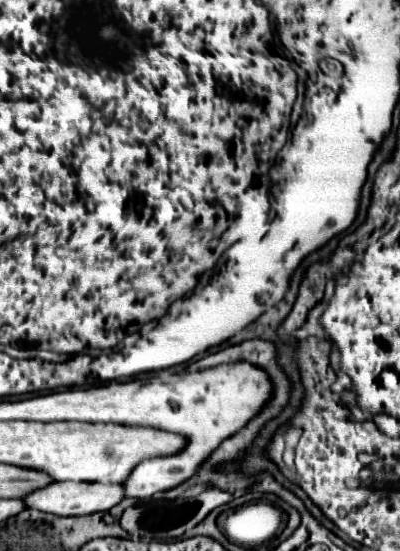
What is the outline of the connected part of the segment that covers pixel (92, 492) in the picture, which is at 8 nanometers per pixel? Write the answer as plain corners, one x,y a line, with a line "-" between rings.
65,481
65,483
49,483
47,487
35,489
33,493
25,495
25,507
29,509
39,509
43,513
53,513
53,515
61,515
61,517
71,517
71,515
89,515
89,513
97,513
97,511
107,511
113,505
117,505
123,499
123,489
119,483
113,485
103,485
103,483
73,483
73,481

